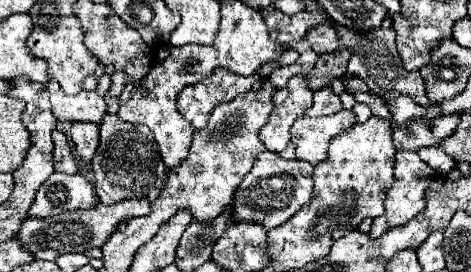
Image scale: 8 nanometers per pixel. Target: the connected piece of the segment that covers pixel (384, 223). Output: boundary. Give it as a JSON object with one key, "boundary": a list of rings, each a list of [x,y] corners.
{"boundary":[[[398,152],[396,154],[396,162],[394,162],[394,184],[392,188],[386,192],[386,200],[384,200],[384,208],[386,212],[378,218],[374,218],[372,222],[372,230],[370,230],[370,236],[380,236],[384,234],[388,228],[394,228],[394,226],[404,226],[408,224],[414,216],[422,214],[422,208],[426,206],[426,200],[424,200],[424,192],[428,186],[430,186],[430,180],[436,176],[436,172],[420,160],[420,156],[416,152]]]}

